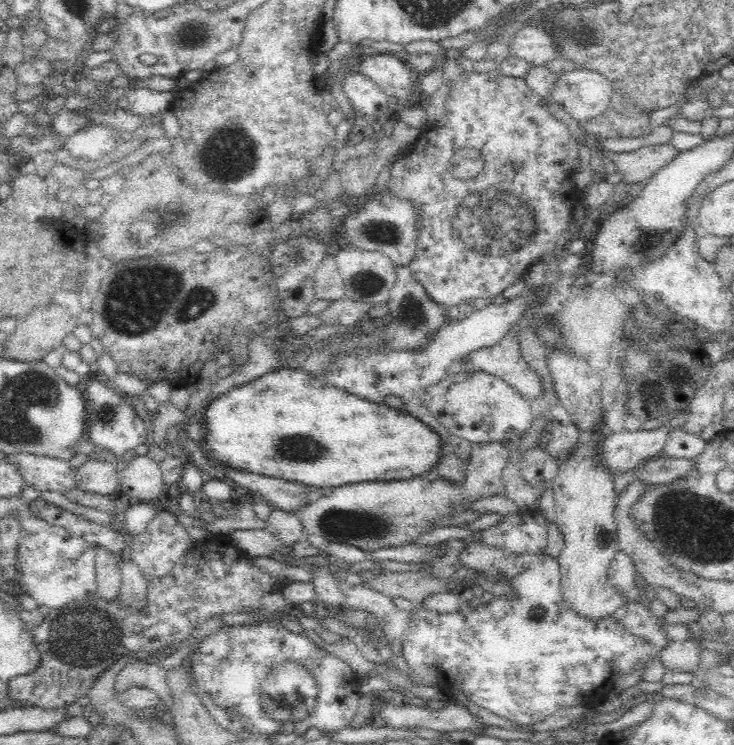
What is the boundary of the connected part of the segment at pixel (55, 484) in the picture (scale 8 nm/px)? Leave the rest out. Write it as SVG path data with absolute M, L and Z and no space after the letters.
M12 453L6 456L6 461L18 466L24 484L40 492L50 490L66 494L77 486L75 469L69 461L28 453Z

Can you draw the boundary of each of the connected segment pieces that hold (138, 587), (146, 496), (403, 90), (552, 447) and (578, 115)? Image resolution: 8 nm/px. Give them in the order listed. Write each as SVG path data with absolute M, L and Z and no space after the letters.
M130 559L122 560L119 572L121 573L119 595L122 603L132 609L142 609L147 596L148 579Z
M136 455L120 467L119 473L118 492L127 495L133 502L155 502L168 492L159 463L148 455Z
M378 53L362 60L359 72L369 76L388 97L398 99L397 107L418 104L416 84L403 55Z
M552 419L542 436L539 446L548 451L548 454L557 459L564 459L572 452L572 448L578 444L578 436L581 430L576 423L561 424L560 421Z
M580 68L559 73L550 94L550 102L562 105L578 124L595 118L606 110L613 96L611 82L595 70Z

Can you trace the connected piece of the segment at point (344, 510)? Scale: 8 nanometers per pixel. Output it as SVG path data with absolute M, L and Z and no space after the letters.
M502 442L472 443L470 458L465 461L466 474L464 480L455 484L449 480L439 477L435 480L427 480L422 475L414 476L408 480L390 480L386 482L368 481L352 483L334 487L332 494L317 496L305 507L299 508L294 514L300 519L307 534L318 534L327 542L342 542L350 546L356 546L367 553L395 546L408 546L416 543L421 534L433 529L433 522L440 517L451 517L458 506L468 506L472 501L480 500L482 497L492 495L504 495L503 468L508 462L508 449Z

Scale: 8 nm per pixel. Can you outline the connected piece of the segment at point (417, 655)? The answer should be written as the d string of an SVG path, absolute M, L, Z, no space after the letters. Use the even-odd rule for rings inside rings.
M468 543L461 551L458 552L460 562L463 566L466 566L469 571L475 575L487 577L488 579L494 578L496 581L499 578L503 578L504 582L513 589L514 595L507 596L494 596L494 598L486 603L482 603L478 607L470 608L467 613L459 614L454 613L440 613L430 610L426 610L422 604L415 604L416 612L409 612L409 620L411 620L412 627L403 634L402 641L402 657L406 662L407 667L410 669L412 677L409 677L408 673L404 672L404 676L399 676L399 680L405 682L408 685L414 686L427 686L438 687L444 694L453 695L454 693L462 693L473 702L479 709L486 709L488 712L502 717L507 721L515 723L517 726L524 726L526 729L534 728L537 725L545 725L550 717L555 713L560 712L561 709L567 707L592 707L595 708L603 699L613 690L614 682L616 682L622 676L628 676L633 671L640 669L642 674L646 670L647 666L653 661L654 658L659 658L660 652L655 649L655 646L644 638L634 636L631 632L628 632L623 628L616 619L613 618L600 618L600 619L588 619L588 617L580 617L574 609L570 608L570 605L564 601L562 597L562 587L560 587L560 580L562 580L562 574L560 573L560 565L556 558L548 555L547 553L530 554L530 553L506 553L506 551L498 547L490 547L484 545L484 543ZM537 607L542 607L548 611L548 616L542 620L542 622L534 622L530 620L530 612Z

